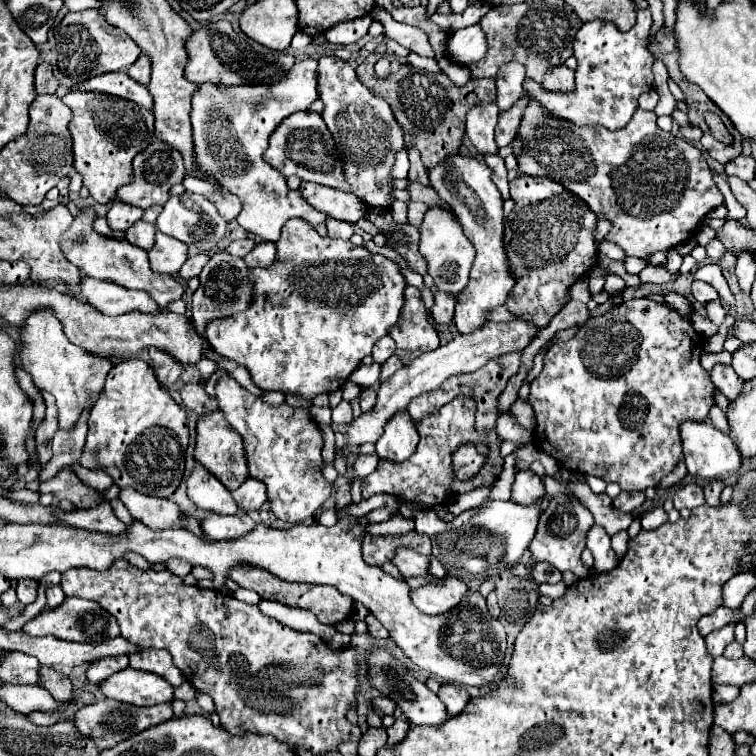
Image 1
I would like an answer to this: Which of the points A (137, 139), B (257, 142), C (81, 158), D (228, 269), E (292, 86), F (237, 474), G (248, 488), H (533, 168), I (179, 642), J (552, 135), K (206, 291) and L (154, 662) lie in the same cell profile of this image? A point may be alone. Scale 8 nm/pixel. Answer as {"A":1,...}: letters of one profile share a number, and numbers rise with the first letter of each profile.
{"A":1,"B":2,"C":1,"D":3,"E":2,"F":4,"G":5,"H":6,"I":7,"J":6,"K":3,"L":8}

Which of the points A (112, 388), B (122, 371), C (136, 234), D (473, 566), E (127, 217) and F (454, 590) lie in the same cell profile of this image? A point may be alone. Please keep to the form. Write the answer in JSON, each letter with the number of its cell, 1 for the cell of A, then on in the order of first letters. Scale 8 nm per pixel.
{"A":1,"B":1,"C":2,"D":3,"E":4,"F":5}

